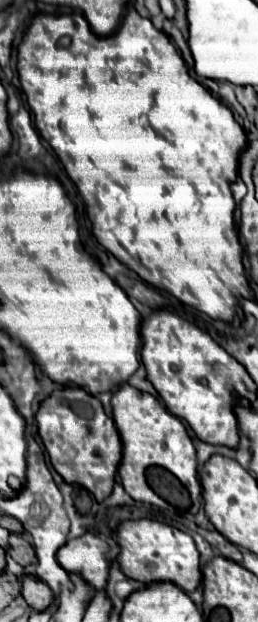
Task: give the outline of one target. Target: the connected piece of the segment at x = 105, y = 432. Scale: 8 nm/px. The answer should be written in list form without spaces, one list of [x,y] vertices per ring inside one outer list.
[[[63,388],[51,392],[39,404],[35,418],[49,460],[63,480],[81,484],[99,502],[109,496],[121,462],[121,440],[113,420],[103,412],[101,402],[81,388]]]

